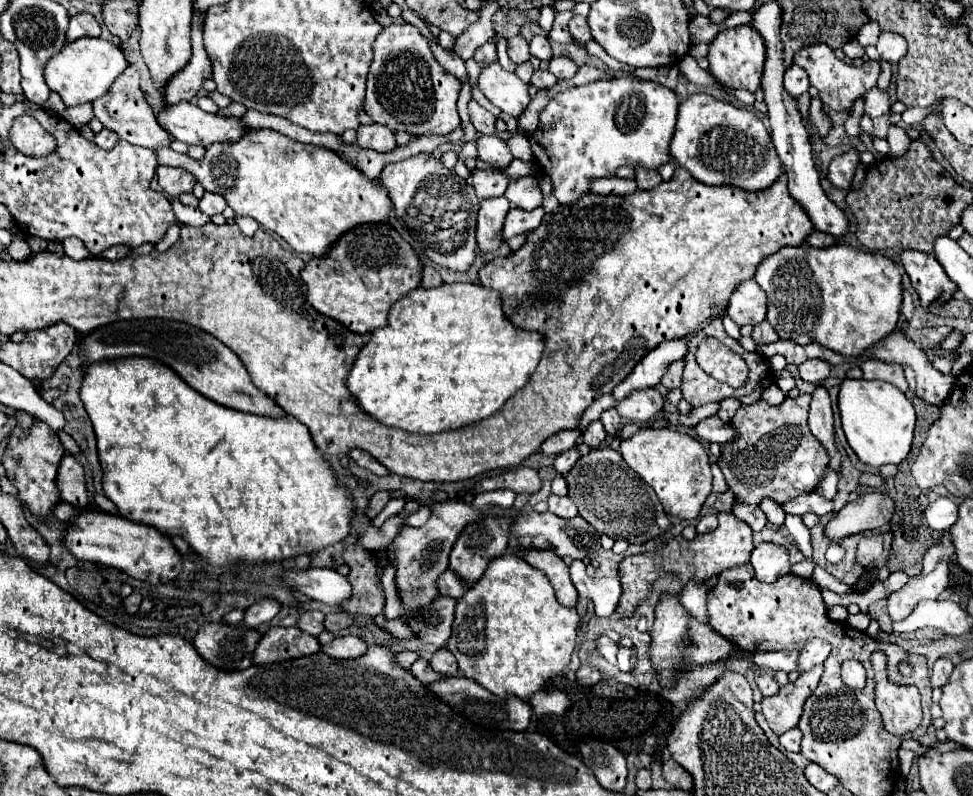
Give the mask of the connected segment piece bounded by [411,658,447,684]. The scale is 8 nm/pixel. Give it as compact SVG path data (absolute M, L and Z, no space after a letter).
M421 658L421 660L417 660L417 662L413 664L411 672L413 672L421 682L427 682L427 684L447 678L447 676L443 676L443 674L439 674L439 672L435 672L435 670L431 668L431 664L429 664L427 660L423 660L423 658Z

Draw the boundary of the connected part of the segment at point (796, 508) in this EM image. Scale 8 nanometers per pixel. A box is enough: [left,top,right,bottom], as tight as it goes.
[783,492,833,516]

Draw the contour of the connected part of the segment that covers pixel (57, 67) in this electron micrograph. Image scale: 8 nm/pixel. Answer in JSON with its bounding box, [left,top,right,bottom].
[45,38,127,106]

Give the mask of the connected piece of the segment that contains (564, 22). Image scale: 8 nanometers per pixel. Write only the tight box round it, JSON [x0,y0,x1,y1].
[549,12,573,42]

